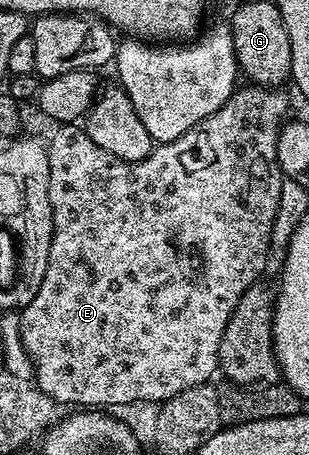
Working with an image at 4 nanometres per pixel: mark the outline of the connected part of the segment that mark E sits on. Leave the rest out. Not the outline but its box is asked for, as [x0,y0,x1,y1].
[16,83,290,410]

